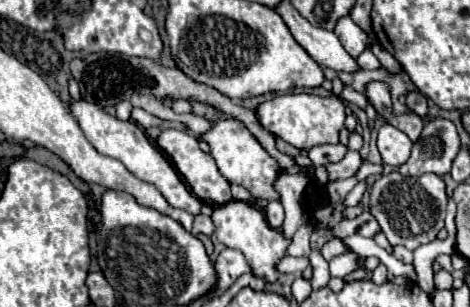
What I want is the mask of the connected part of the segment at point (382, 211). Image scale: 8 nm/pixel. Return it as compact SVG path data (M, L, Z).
M400 172L384 174L372 188L370 212L378 220L382 232L392 246L404 246L408 250L436 240L436 234L444 228L446 218L446 186L436 174L424 174L420 178L402 176Z

